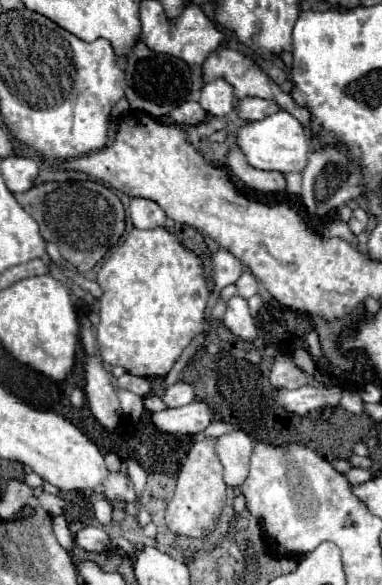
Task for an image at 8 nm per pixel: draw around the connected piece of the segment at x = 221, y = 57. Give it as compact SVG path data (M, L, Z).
M222 45L222 47L218 47L216 51L212 51L212 53L206 57L206 61L202 63L202 79L204 79L204 83L208 83L208 81L212 81L212 79L218 79L218 77L226 79L226 81L234 87L234 93L236 93L238 99L244 99L244 97L272 99L272 101L276 101L282 109L290 111L304 127L308 127L308 129L312 127L312 125L310 125L310 113L308 113L308 109L306 109L306 107L298 107L298 105L294 103L292 95L284 93L284 91L282 91L282 89L280 89L280 87L264 73L264 71L260 71L260 69L254 65L252 59L244 57L240 51Z

